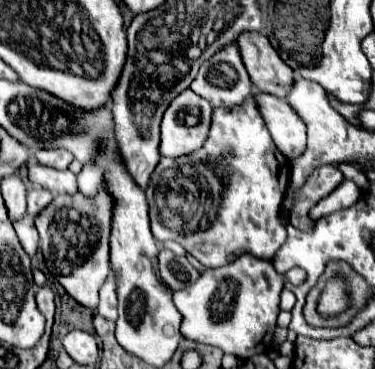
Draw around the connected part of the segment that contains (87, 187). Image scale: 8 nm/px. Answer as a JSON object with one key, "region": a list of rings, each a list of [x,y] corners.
{"region":[[[86,164],[86,166],[82,168],[82,172],[78,174],[80,192],[82,192],[82,194],[88,194],[88,196],[96,194],[96,188],[98,188],[98,184],[100,184],[100,178],[102,178],[102,170],[96,168],[96,166],[92,166],[92,164]]]}

